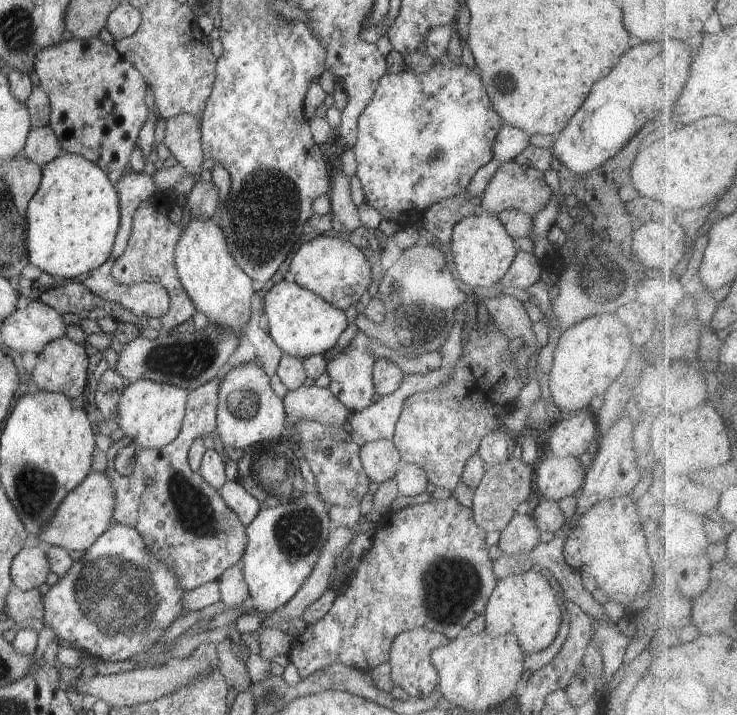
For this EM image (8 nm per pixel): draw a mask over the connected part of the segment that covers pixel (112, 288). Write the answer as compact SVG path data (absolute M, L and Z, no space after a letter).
M110 255L102 266L81 280L82 284L102 300L119 303L137 317L157 319L164 316L171 307L168 291L161 284L146 281L134 285L117 283L111 273L115 260Z

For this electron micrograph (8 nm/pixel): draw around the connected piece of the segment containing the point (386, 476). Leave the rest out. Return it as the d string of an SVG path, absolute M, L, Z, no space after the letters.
M392 440L361 443L359 455L365 473L376 484L389 481L403 466L400 453Z

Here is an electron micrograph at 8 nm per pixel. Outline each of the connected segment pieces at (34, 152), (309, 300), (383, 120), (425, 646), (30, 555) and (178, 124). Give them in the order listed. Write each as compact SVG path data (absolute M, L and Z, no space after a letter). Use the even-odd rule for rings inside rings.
M46 125L45 127L33 128L28 133L22 155L43 166L54 160L61 152L62 148L57 136L49 125Z
M283 279L265 295L264 312L268 317L269 333L284 355L305 359L310 355L325 354L334 347L348 322L343 310L326 302L321 296Z
M449 54L439 57L435 61L434 68L422 74L414 74L412 71L404 70L398 74L385 74L375 88L372 100L366 105L362 114L358 117L359 131L357 140L352 150L357 162L356 178L360 180L364 194L365 203L375 208L386 220L396 220L402 228L415 226L422 220L425 210L437 202L452 198L465 192L470 184L471 178L484 166L493 160L492 145L496 138L496 133L502 128L504 122L502 117L494 110L492 101L486 92L484 83L478 74L474 74L470 68L466 68L460 61L453 63Z
M422 627L413 628L396 636L389 652L394 686L401 686L412 698L419 699L430 695L439 686L437 668L431 661L431 655L450 643L452 643L452 640L444 634Z
M32 542L12 559L10 576L15 589L27 591L37 589L50 572L44 546Z
M182 113L167 119L163 143L170 150L172 156L184 167L184 170L187 170L187 173L195 178L196 183L200 181L200 173L203 170L202 162L206 159L201 147L200 118Z

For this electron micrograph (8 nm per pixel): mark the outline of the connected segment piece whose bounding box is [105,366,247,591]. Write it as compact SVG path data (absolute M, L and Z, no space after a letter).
M226 366L216 378L190 390L187 394L187 405L179 435L172 442L155 449L135 448L135 466L129 476L120 475L114 468L114 459L118 450L124 448L128 441L122 437L108 448L107 469L105 470L115 492L115 511L113 520L126 524L140 533L149 551L167 567L175 572L177 584L184 590L195 589L204 583L217 581L227 568L240 563L247 545L245 526L238 515L226 506L218 490L210 486L198 471L189 465L189 448L198 437L205 437L214 432L217 423L217 404L219 399L218 383L222 375L230 370Z

